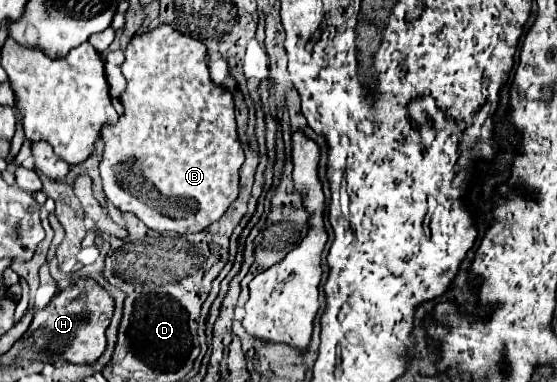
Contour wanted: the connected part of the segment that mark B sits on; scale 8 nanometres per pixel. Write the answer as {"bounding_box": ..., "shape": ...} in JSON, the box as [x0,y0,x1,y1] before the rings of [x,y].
{"bounding_box":[101,25,245,235],"shape":[[[161,25],[157,29],[135,35],[133,41],[129,43],[127,51],[125,51],[125,61],[121,65],[121,73],[127,79],[127,89],[121,93],[121,105],[125,107],[125,113],[119,117],[119,121],[115,125],[103,129],[105,151],[103,151],[103,161],[101,161],[101,179],[103,179],[103,191],[105,191],[107,199],[119,211],[133,213],[135,217],[139,217],[153,231],[175,231],[175,233],[183,235],[183,233],[199,233],[199,231],[207,229],[211,223],[221,219],[223,213],[227,211],[227,207],[239,197],[239,169],[245,161],[245,153],[243,153],[243,147],[241,147],[239,137],[237,137],[233,93],[227,87],[215,85],[211,81],[209,67],[207,67],[207,47],[205,47],[205,43],[183,35],[181,31],[177,31],[171,25]]]}

